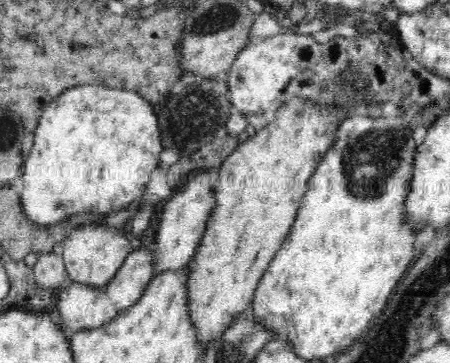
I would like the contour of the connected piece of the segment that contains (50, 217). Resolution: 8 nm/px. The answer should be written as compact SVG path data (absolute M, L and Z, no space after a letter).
M77 84L66 88L44 109L34 133L34 144L23 166L22 206L34 223L56 224L82 212L102 215L129 209L146 191L152 171L164 151L163 128L157 107L140 92L102 84Z

